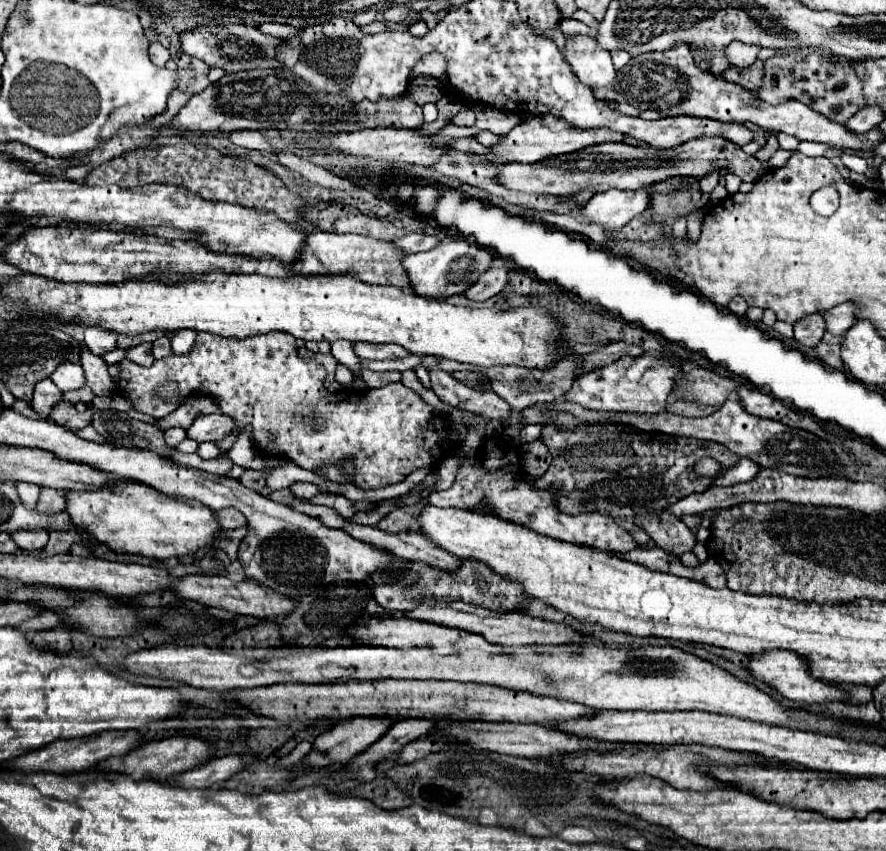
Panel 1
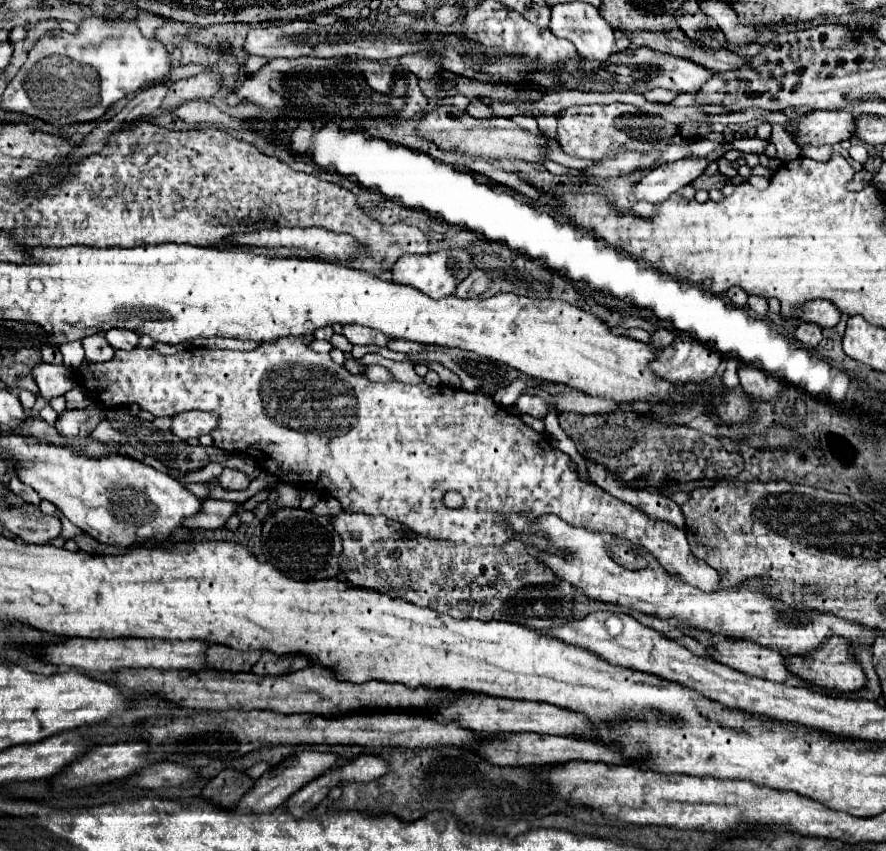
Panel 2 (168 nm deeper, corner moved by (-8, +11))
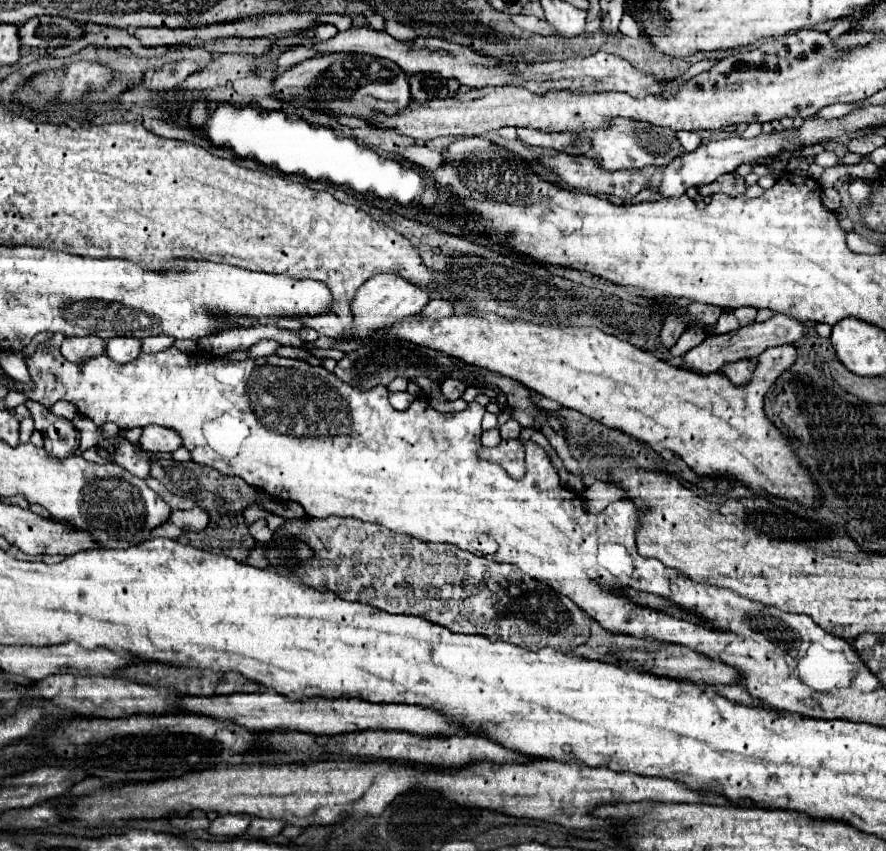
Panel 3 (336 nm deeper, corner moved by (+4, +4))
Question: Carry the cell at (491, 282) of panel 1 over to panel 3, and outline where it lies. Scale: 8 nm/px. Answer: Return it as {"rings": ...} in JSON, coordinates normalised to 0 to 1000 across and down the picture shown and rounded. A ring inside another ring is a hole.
{"rings":[[[489,350],[482,355],[482,360],[471,369],[473,374],[489,374],[489,376],[495,376],[495,374],[502,374],[502,371],[509,371],[514,364],[511,364],[511,357],[509,355],[502,355],[498,350]]]}

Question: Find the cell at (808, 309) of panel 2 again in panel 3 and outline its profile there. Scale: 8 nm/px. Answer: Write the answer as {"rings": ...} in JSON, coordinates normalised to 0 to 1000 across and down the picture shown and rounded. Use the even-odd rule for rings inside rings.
{"rings":[[[875,369],[870,376],[866,378],[852,378],[848,383],[841,383],[832,390],[825,390],[825,392],[812,392],[812,395],[798,395],[793,400],[793,404],[784,407],[782,411],[778,411],[771,423],[771,432],[775,435],[784,435],[784,437],[791,437],[791,439],[802,439],[802,437],[809,437],[816,432],[816,428],[821,425],[830,425],[830,423],[836,423],[836,421],[852,421],[857,418],[861,411],[866,409],[872,409],[872,407],[884,407],[884,404],[895,404],[897,400],[902,400],[904,395],[909,392],[909,383],[897,376],[897,374],[891,374],[886,369]]]}

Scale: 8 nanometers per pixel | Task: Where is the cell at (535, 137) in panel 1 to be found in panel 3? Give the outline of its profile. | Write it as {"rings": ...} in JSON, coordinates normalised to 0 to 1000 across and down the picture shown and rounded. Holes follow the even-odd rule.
{"rings":[[[692,141],[692,146],[681,153],[665,155],[672,179],[676,181],[676,195],[683,200],[705,200],[705,197],[726,197],[726,195],[753,195],[760,186],[771,181],[771,174],[762,160],[762,153],[714,143],[714,141]]]}

